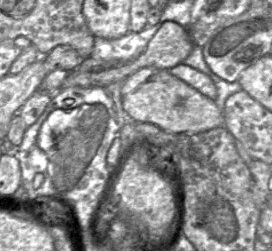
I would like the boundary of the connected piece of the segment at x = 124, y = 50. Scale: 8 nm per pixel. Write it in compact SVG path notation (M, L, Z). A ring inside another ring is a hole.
M161 20L154 26L146 26L140 32L129 31L118 39L94 37L94 47L90 57L105 61L132 61L144 52L160 22Z

